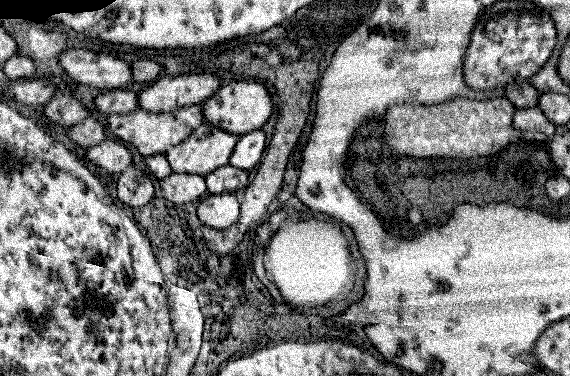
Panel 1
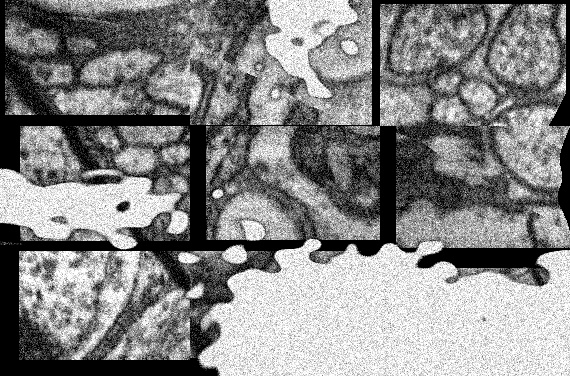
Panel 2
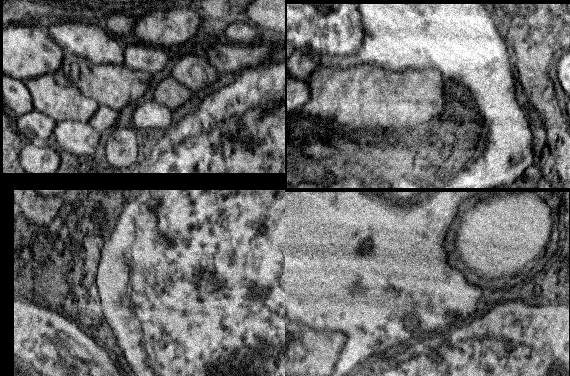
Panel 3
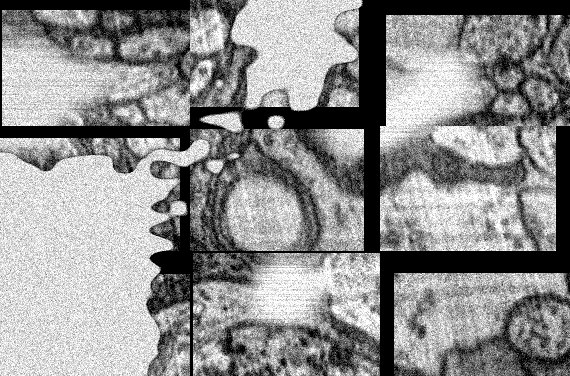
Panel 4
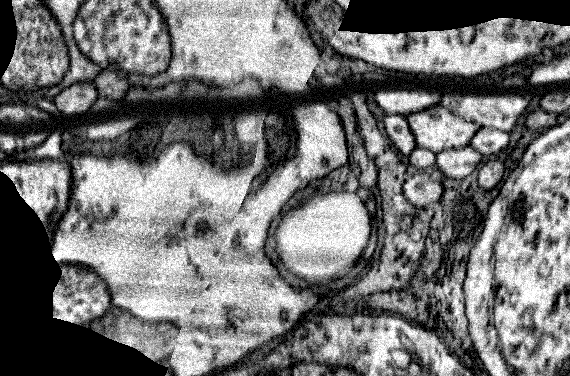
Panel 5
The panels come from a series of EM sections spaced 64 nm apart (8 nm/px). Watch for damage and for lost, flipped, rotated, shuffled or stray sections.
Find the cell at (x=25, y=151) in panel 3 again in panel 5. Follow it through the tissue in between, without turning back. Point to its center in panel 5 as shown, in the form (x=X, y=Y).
(x=423, y=192)

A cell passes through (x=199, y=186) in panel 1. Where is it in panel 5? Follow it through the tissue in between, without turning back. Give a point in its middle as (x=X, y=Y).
(x=459, y=163)

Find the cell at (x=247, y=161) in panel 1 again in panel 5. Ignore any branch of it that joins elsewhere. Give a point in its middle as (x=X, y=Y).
(x=397, y=130)

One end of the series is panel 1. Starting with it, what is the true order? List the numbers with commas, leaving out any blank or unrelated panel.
1, 3, 2, 4, 5

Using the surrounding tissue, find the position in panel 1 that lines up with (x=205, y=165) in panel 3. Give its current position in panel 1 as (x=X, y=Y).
(x=48, y=197)

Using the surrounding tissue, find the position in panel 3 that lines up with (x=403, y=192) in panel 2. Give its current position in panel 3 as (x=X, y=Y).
(x=369, y=175)

